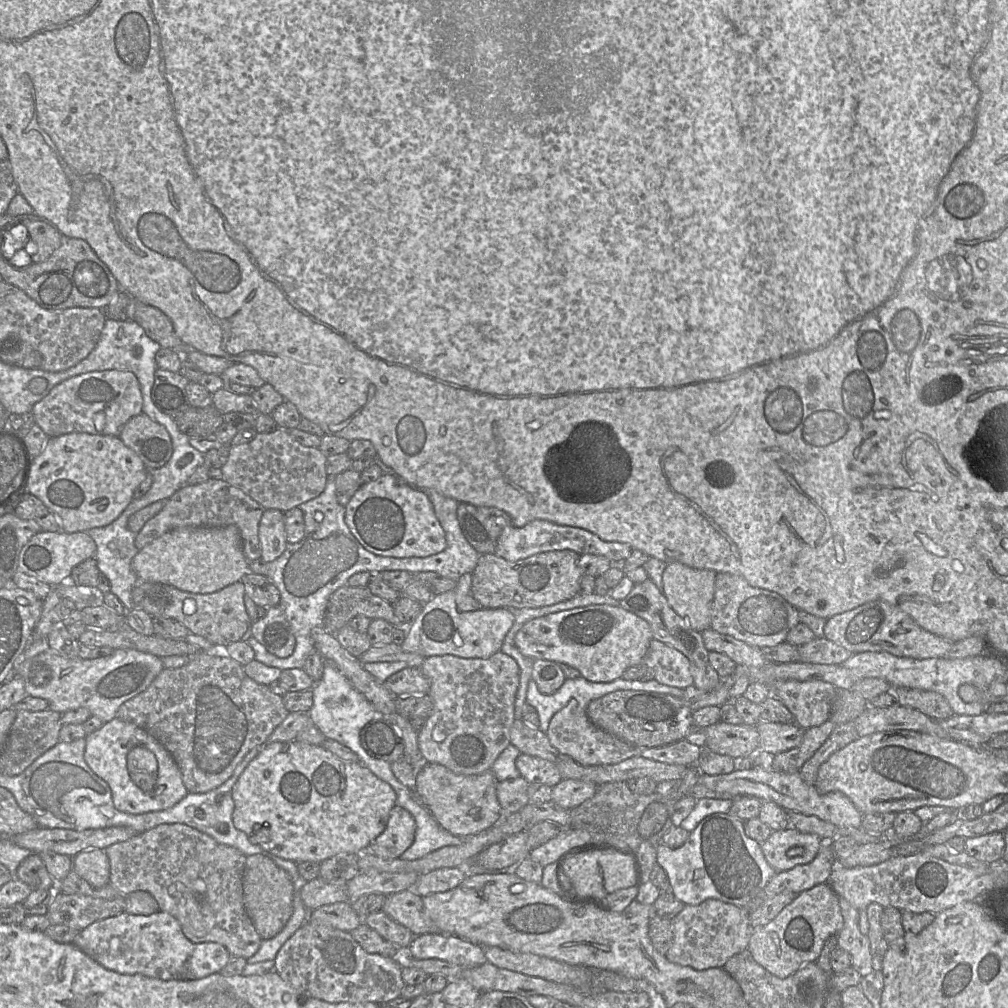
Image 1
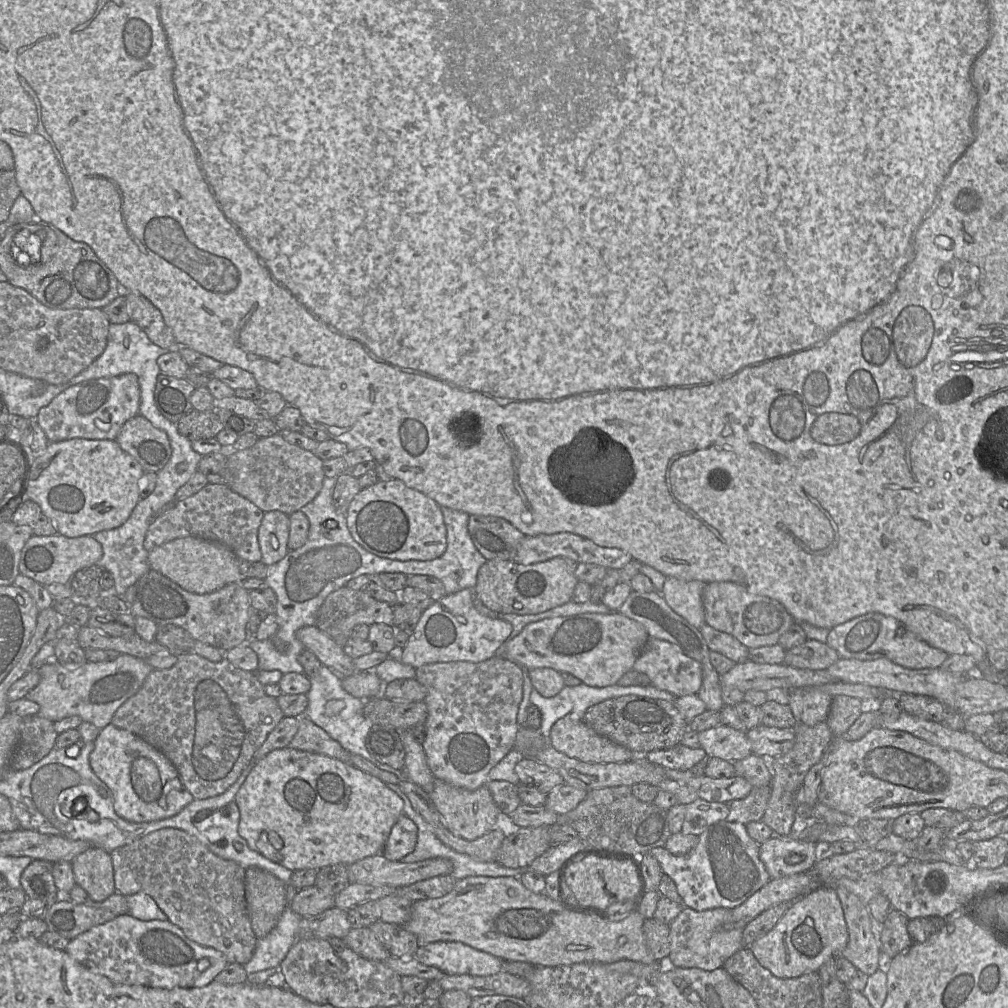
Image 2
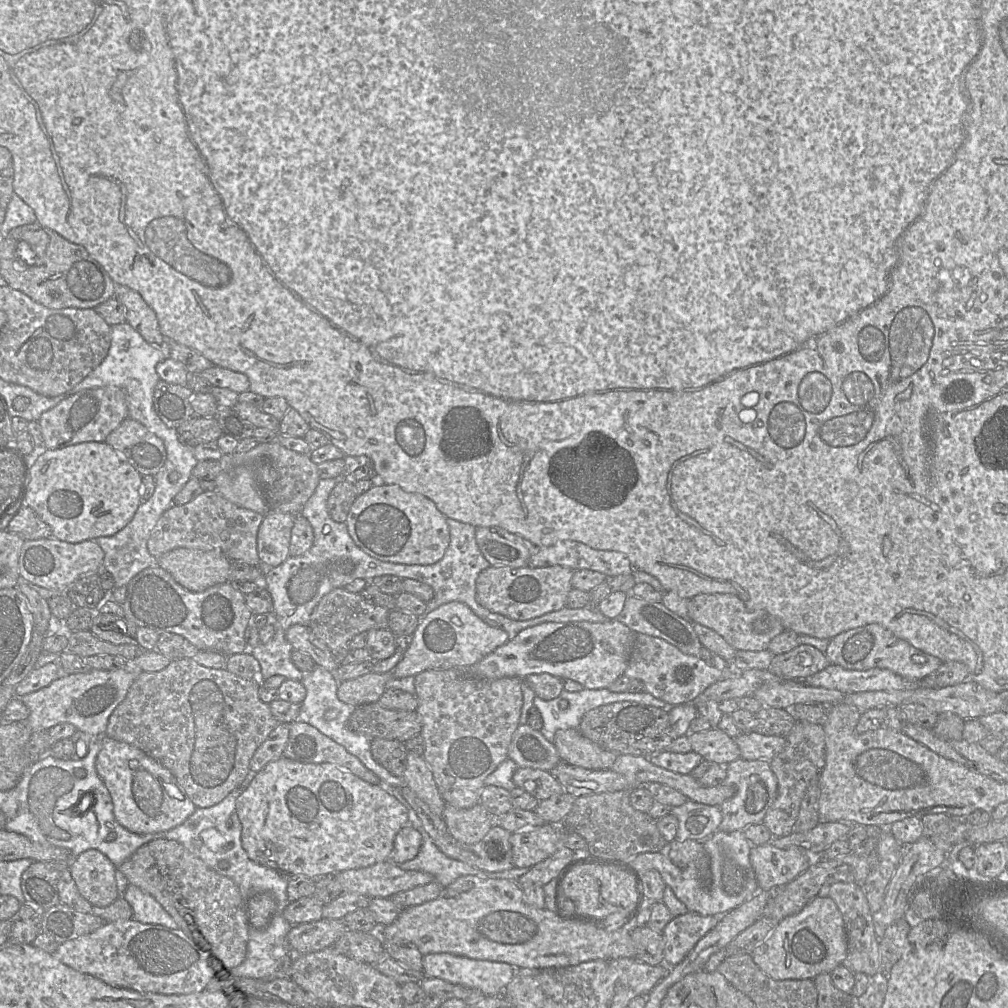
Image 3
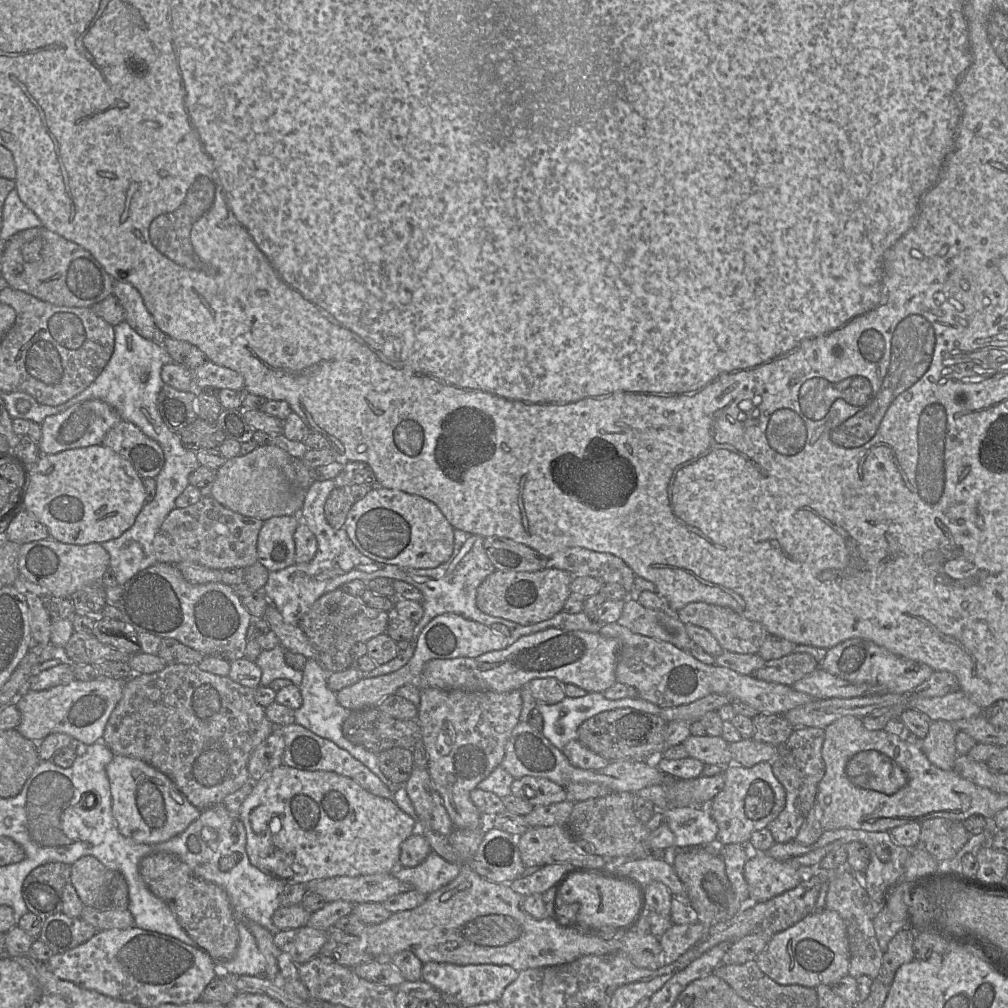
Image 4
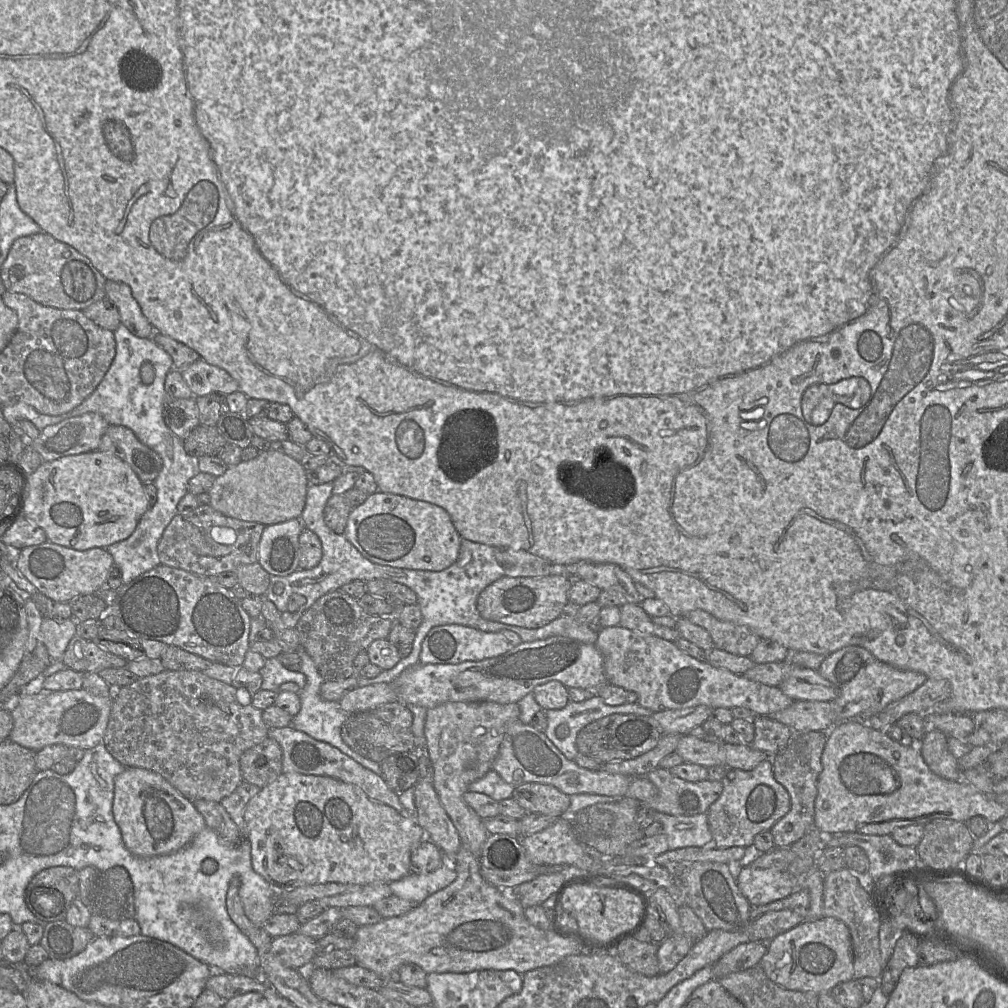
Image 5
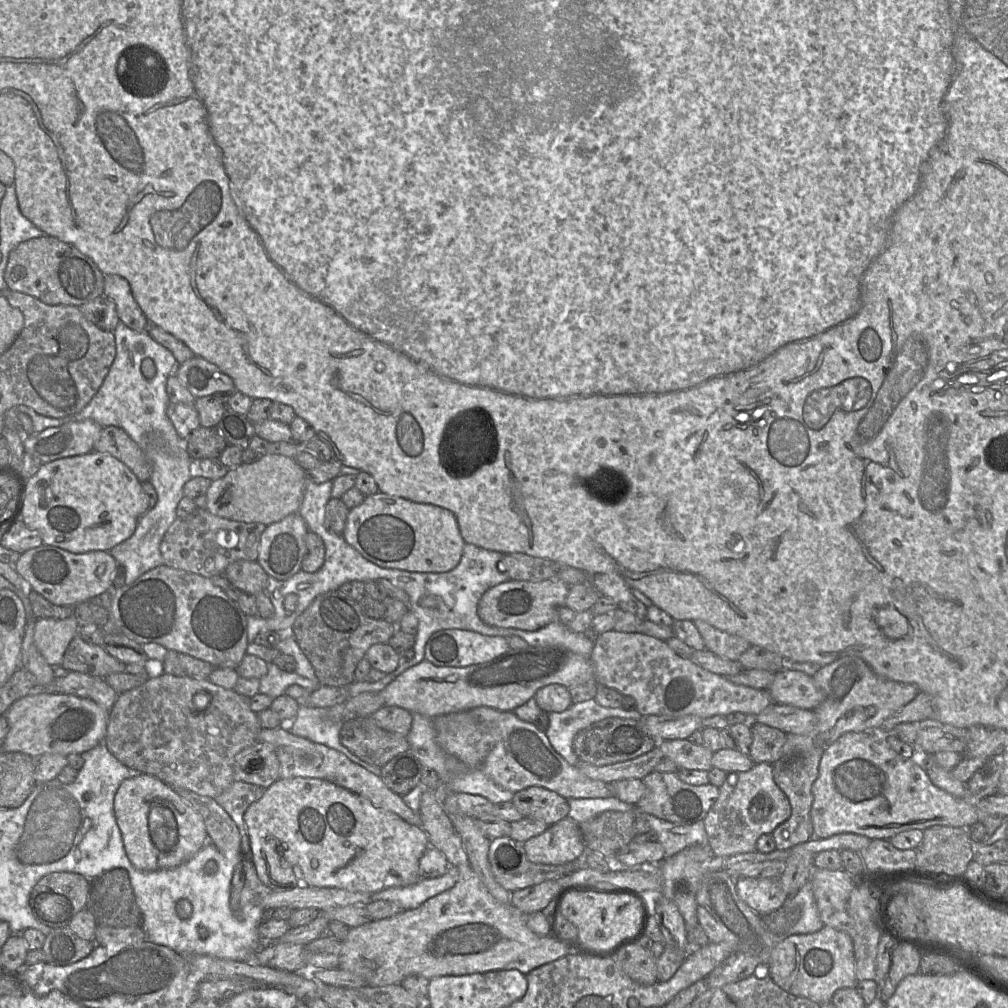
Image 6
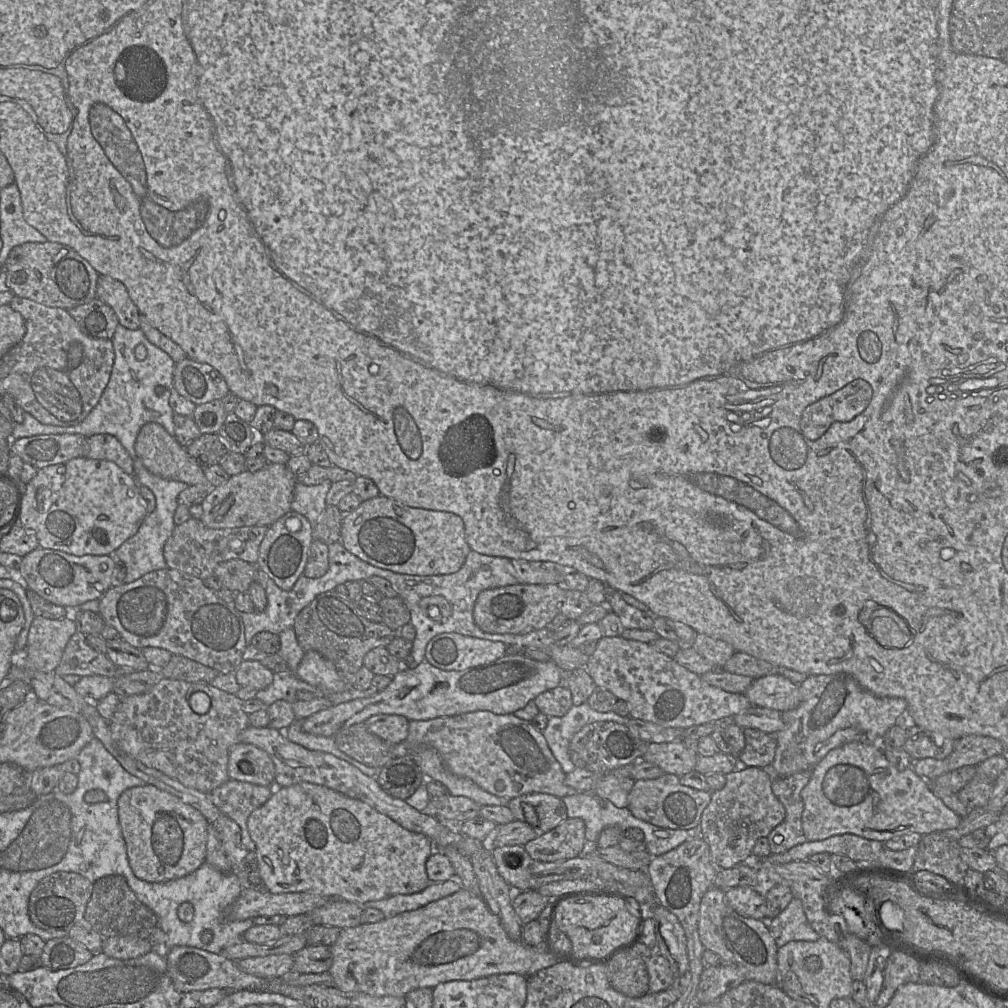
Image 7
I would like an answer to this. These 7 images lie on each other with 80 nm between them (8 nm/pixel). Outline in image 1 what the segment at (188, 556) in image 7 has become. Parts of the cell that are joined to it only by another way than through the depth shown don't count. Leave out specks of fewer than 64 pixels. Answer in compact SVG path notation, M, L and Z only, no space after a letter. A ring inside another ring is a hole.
M210 478L200 484L185 484L167 499L165 506L160 512L145 523L136 534L134 543L136 548L140 550L164 533L176 528L215 528L235 525L240 531L245 557L248 562L255 561L261 558L261 543L258 537L258 529L264 510L258 502L223 479Z

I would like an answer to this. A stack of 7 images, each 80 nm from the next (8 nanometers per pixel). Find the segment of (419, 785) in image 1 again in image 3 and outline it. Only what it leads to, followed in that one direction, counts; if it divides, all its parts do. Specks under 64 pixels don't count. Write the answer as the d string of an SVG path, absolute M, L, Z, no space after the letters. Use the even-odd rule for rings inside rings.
M480 803L469 809L445 804L442 819L453 838L464 844L481 841L495 824L495 818Z

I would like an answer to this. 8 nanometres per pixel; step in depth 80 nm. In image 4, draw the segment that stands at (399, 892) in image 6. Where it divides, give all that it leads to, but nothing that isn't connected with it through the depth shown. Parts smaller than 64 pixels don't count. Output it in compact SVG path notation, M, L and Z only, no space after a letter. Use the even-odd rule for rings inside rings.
M431 851L418 866L398 867L393 874L410 889L429 895L453 881L460 873L460 869L460 864L450 863Z

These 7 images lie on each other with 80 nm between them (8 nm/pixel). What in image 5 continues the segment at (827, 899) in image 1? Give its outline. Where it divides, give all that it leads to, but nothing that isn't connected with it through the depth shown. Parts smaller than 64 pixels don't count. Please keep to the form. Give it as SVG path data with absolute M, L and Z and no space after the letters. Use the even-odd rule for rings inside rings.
M823 916L814 922L802 922L767 942L767 952L759 966L771 981L785 989L819 995L829 993L839 983L854 979L853 958L852 938L848 927L839 919Z

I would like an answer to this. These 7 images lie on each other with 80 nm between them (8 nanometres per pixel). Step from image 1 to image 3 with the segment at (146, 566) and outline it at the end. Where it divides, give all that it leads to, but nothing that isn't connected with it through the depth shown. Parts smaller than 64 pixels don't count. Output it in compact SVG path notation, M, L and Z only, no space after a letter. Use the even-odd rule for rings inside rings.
M176 548L156 559L181 586L192 592L229 581L231 561L215 551Z

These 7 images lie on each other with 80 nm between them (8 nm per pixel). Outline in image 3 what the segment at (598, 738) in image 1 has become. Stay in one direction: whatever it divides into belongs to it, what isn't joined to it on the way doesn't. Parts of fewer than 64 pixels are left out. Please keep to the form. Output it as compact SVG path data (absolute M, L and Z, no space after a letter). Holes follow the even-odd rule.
M579 727L557 730L554 746L561 761L591 770L610 769L618 757L584 737Z

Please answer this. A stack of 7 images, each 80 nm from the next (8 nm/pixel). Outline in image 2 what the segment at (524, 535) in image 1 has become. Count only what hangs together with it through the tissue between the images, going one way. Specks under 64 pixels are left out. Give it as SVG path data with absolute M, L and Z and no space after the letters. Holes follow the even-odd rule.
M559 532L554 534L539 534L536 536L525 535L518 545L514 561L519 564L529 565L543 562L557 556L569 558L576 563L597 564L607 569L616 570L620 570L633 559L629 553L620 548L599 546L592 540L581 535L571 532Z

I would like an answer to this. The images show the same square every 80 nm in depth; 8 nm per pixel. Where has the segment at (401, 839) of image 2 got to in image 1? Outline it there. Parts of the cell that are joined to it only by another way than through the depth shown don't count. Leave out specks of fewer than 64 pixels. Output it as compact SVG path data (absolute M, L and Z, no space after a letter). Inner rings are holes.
M395 805L385 830L369 845L367 852L385 860L398 859L413 844L416 823L404 808Z

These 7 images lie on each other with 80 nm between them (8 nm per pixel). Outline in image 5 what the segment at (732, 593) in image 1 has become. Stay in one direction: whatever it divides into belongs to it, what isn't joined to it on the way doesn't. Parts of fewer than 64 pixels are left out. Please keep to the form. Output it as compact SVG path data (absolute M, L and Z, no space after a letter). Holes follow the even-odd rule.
M697 609L685 615L692 623L703 627L711 636L714 647L738 656L749 656L761 638L748 626L719 620Z

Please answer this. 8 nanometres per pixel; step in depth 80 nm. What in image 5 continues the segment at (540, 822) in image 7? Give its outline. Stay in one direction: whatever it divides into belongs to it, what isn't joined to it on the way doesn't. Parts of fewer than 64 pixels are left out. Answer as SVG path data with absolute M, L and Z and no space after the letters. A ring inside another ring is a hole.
M521 784L514 788L512 798L528 813L540 813L555 818L568 816L569 796L549 784Z

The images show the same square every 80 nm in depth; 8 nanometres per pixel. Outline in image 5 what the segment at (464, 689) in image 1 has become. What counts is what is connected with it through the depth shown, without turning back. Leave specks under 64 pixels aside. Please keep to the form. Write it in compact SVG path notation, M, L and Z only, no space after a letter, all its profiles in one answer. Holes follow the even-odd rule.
M493 701L478 702L447 702L427 710L424 733L426 753L433 765L433 787L441 805L458 832L461 847L470 851L479 859L488 833L484 821L465 803L463 795L468 786L483 777L492 769L507 727L519 720L520 706L518 703L497 703Z

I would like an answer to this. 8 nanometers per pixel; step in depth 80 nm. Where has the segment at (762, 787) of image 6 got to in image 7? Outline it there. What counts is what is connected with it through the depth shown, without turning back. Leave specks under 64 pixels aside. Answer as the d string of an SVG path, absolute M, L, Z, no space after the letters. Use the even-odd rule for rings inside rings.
M739 766L726 775L725 786L712 791L710 804L703 811L701 837L710 847L712 863L720 869L749 863L759 838L768 837L785 819L785 807L772 791L774 775L769 769Z

